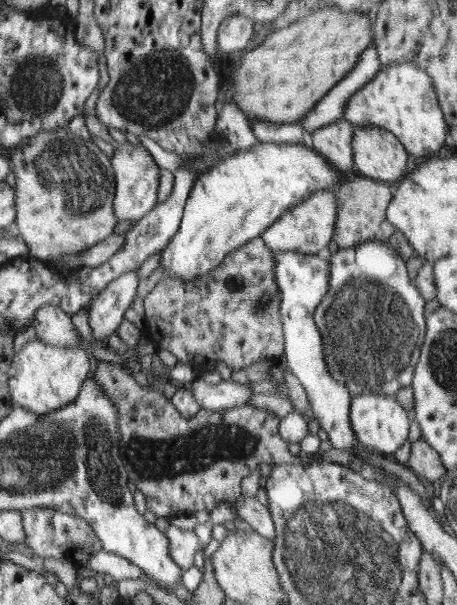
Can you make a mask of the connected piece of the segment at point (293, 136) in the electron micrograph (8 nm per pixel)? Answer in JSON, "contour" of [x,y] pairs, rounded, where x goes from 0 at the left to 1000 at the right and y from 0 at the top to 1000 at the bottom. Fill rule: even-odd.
{"contour":[[[549,197],[549,212],[558,228],[573,236],[663,236],[663,208],[650,203],[597,203],[571,197]]]}

